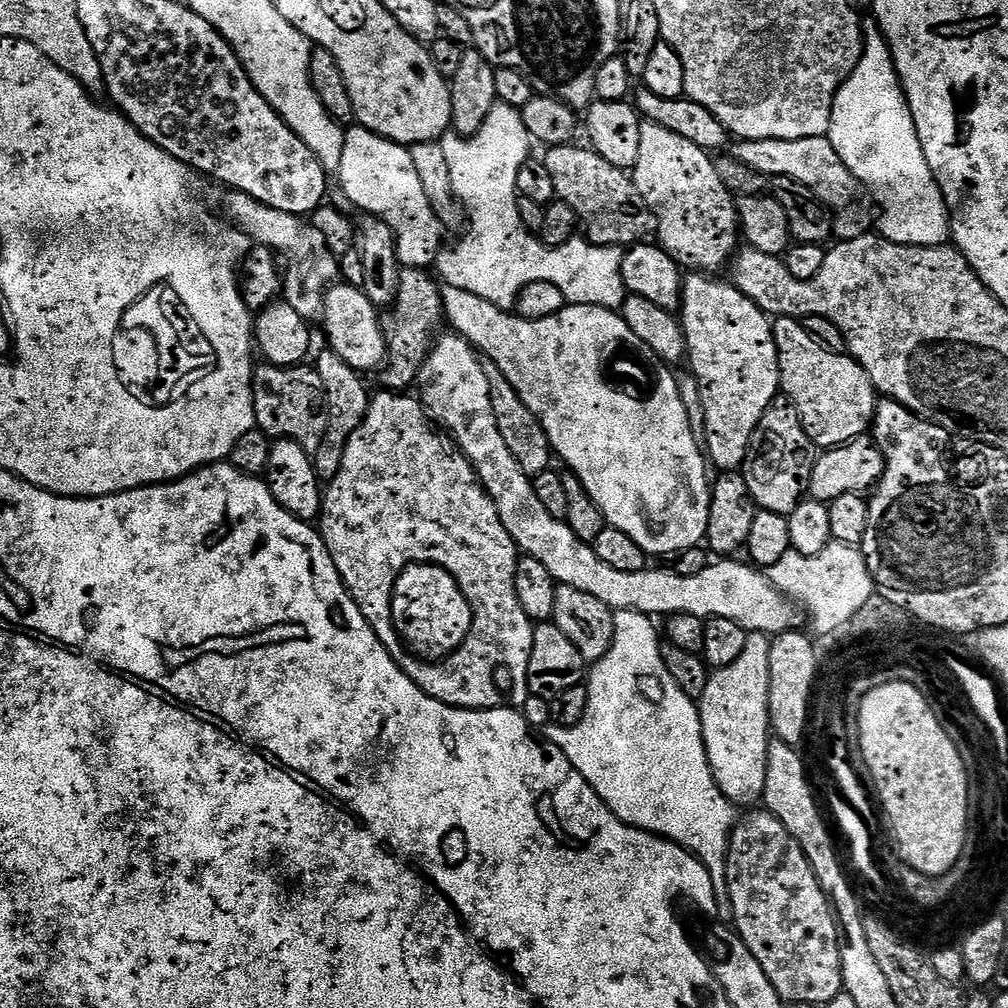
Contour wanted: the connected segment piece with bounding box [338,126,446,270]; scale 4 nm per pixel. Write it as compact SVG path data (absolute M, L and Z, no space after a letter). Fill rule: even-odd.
M352 126L344 133L340 168L340 188L344 196L360 212L369 212L382 222L392 224L396 220L408 220L414 231L403 237L400 262L406 268L431 269L445 251L444 236L446 229L434 214L426 190L414 170L414 158L410 158L408 148L372 132L363 126ZM356 127L356 128L352 128ZM432 264L432 265L431 265Z

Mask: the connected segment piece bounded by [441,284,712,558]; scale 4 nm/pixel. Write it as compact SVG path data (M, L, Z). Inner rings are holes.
M444 284L441 289L444 302L444 315L447 323L453 324L455 331L463 336L477 352L483 354L491 363L506 374L510 386L518 390L522 402L530 406L530 410L542 422L546 434L552 443L553 453L560 456L568 463L567 467L580 479L582 486L586 486L586 494L594 498L594 502L602 510L605 521L611 527L622 530L622 534L630 534L638 546L648 553L649 557L664 556L671 558L675 552L681 552L687 548L694 548L705 543L708 535L708 519L710 518L710 502L712 501L712 484L710 476L708 480L709 461L705 453L695 442L691 434L690 422L687 420L686 409L679 398L679 390L676 385L677 373L664 359L638 338L630 330L621 313L611 308L602 308L590 304L568 304L556 316L542 318L541 320L527 320L521 316L513 314L511 311L494 306L494 302L486 302L486 298L478 298L478 294L470 294L470 290L462 290L453 284Z

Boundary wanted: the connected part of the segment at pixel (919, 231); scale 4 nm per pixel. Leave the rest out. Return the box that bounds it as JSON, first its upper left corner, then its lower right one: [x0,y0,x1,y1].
[827,22,952,248]

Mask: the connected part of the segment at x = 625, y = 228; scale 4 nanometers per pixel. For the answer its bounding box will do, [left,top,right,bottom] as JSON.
[543,142,657,246]

